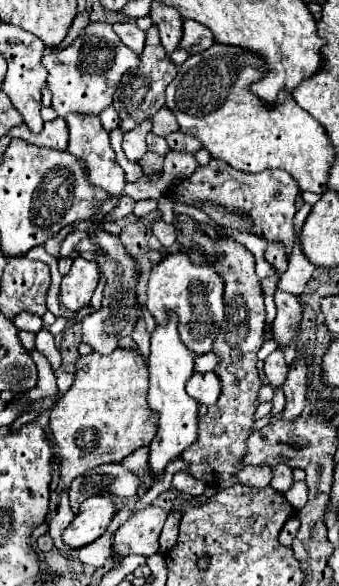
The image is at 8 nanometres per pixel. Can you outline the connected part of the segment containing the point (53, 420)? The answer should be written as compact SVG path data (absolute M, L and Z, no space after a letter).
M117 349L109 355L91 353L77 359L73 385L49 413L49 429L55 445L59 447L57 455L61 457L59 465L63 483L57 515L49 523L49 535L57 549L69 549L63 545L61 533L75 517L67 497L71 481L101 463L121 463L135 449L153 441L153 415L147 405L148 389L148 367L139 351Z

